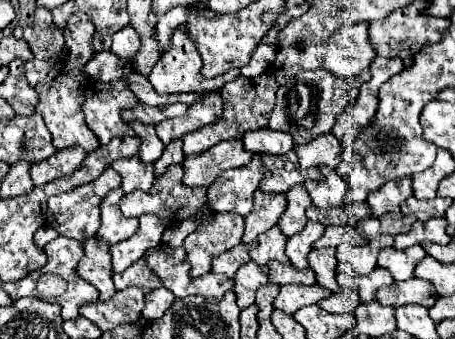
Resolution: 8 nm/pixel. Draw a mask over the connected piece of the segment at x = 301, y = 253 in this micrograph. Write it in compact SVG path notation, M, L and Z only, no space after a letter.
M309 221L301 233L297 233L297 235L287 239L287 257L291 259L291 265L295 269L309 267L307 255L311 251L311 245L323 235L323 231L325 231L323 225Z

